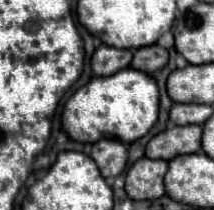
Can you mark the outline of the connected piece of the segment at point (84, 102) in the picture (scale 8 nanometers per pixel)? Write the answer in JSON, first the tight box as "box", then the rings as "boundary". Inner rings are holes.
{"box":[61,67,159,143],"boundary":[[[127,67],[111,77],[93,77],[87,85],[77,89],[63,107],[61,123],[63,131],[79,143],[97,143],[103,137],[113,137],[121,143],[133,143],[155,125],[157,115],[159,91],[155,79],[143,71]]]}

